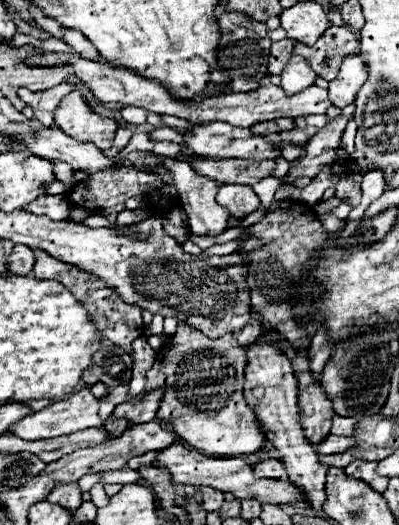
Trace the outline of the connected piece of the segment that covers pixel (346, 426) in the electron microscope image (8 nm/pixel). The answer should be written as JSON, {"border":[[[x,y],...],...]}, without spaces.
{"border":[[[334,415],[334,417],[332,417],[332,429],[330,429],[330,433],[332,433],[332,435],[344,435],[344,437],[350,437],[354,425],[356,425],[356,419]]]}

